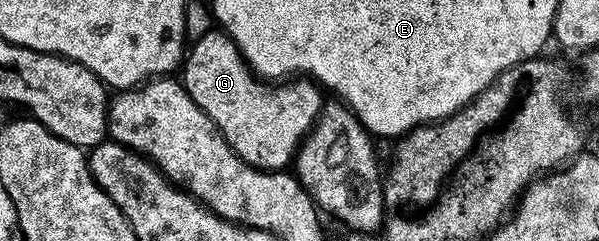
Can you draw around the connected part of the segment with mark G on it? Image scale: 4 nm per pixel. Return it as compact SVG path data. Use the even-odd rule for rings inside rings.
M221 28L209 30L192 43L184 58L180 81L188 96L228 140L236 156L257 170L285 171L324 105L323 91L309 77L298 76L277 84L259 80Z

